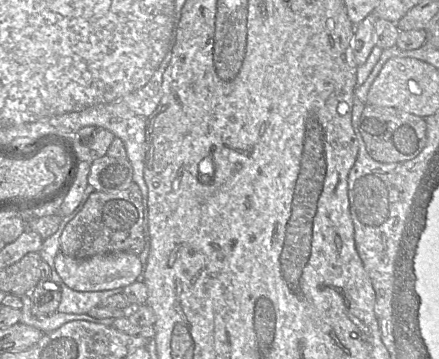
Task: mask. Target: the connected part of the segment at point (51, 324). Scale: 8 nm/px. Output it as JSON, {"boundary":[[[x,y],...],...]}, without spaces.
{"boundary":[[[25,294],[23,299],[22,315],[20,322],[41,330],[44,334],[53,332],[65,323],[72,320],[86,320],[107,326],[112,326],[114,319],[119,318],[96,318],[85,314],[67,314],[56,311],[48,316],[35,316],[32,314],[32,300],[30,294]]]}

